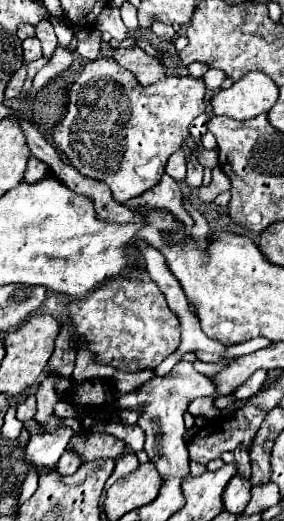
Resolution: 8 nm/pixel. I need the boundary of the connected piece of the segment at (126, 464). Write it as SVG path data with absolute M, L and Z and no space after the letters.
M127 453L127 455L123 455L123 459L117 459L117 465L115 465L115 471L113 471L112 475L105 483L105 487L103 490L103 495L101 497L101 505L105 498L105 493L115 481L121 479L121 477L125 477L125 475L129 475L131 471L135 471L139 467L139 461L137 461L137 455L135 453Z

